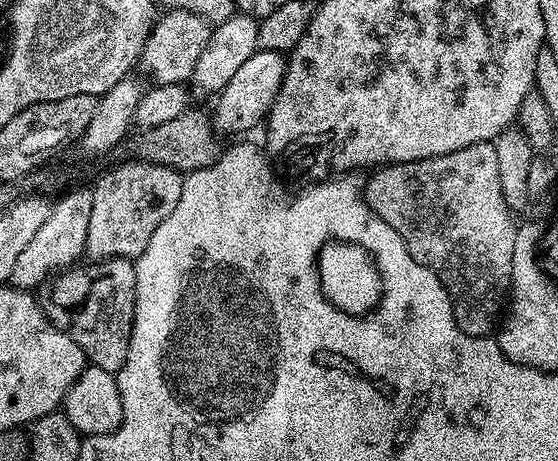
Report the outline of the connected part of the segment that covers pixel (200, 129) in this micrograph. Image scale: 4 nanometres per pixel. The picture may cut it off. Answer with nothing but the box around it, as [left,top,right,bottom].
[121,108,221,176]

